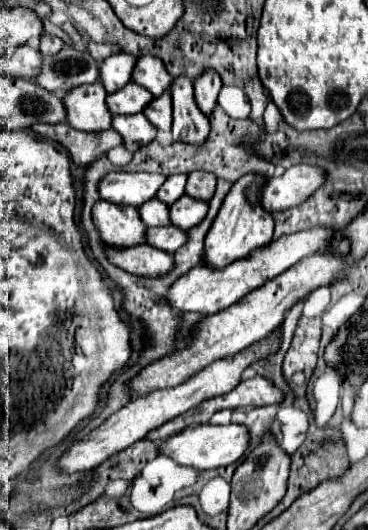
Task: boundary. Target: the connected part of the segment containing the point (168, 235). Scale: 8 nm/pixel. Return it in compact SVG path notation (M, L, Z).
M166 226L166 228L150 228L148 230L148 244L156 246L164 252L174 254L180 246L188 242L188 234L176 226Z

